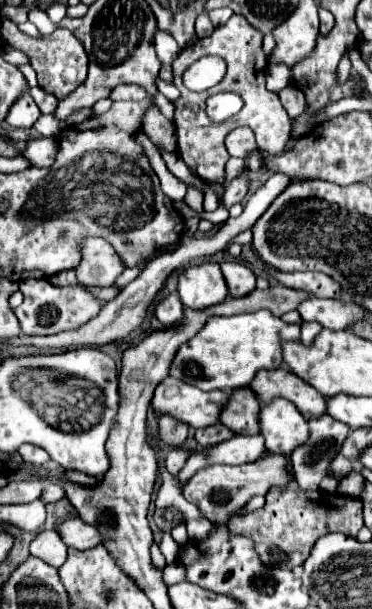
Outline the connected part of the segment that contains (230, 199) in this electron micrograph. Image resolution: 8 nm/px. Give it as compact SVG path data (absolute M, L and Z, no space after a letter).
M242 174L242 176L238 176L236 180L232 180L230 186L226 188L226 194L224 194L224 198L222 198L222 204L224 204L226 208L230 208L232 204L242 202L242 200L246 198L248 192L250 192L250 188L248 188L248 180L246 180L244 174Z

